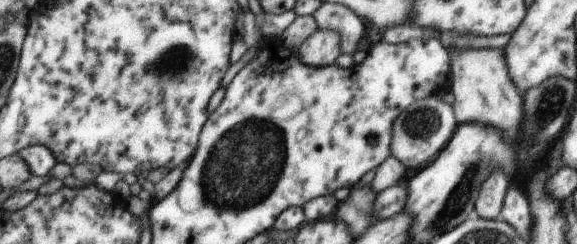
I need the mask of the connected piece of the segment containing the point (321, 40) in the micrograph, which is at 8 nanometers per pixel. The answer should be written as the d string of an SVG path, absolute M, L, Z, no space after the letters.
M318 28L301 46L296 54L309 66L328 67L335 64L337 56L343 52L339 48L339 32Z

